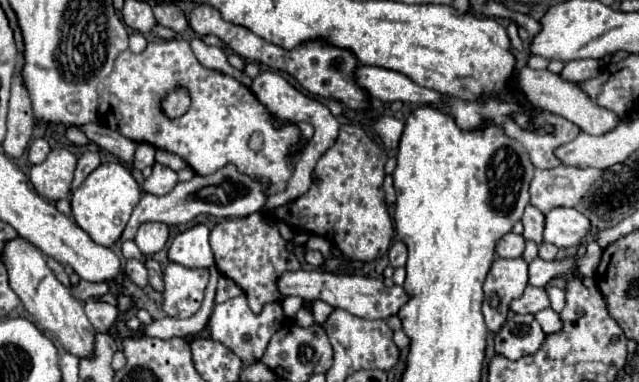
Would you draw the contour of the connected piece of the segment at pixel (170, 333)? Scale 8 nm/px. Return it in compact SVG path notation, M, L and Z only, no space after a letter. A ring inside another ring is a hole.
M213 265L211 269L211 279L205 291L205 299L201 309L191 317L191 319L173 319L173 317L165 317L159 321L153 321L151 325L145 327L145 335L149 337L159 337L159 339L171 339L171 337L185 337L185 335L197 335L203 325L209 321L209 315L213 311L213 301L215 301L215 289L217 289L217 279L221 277L221 273L217 271L217 267Z

